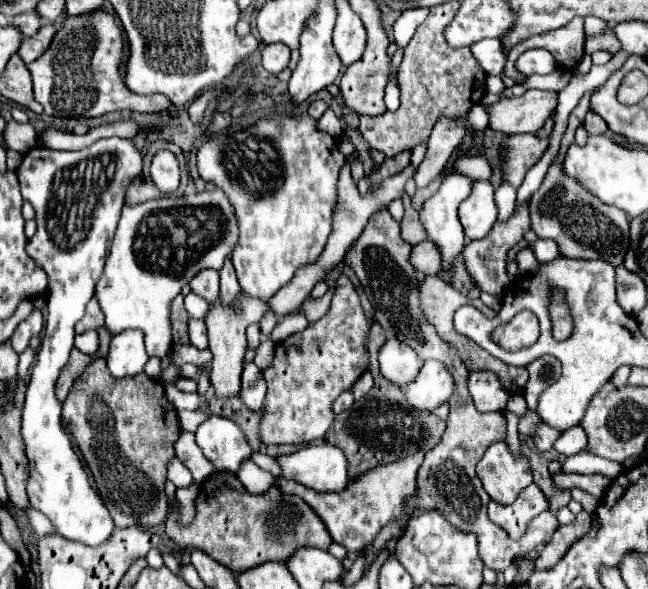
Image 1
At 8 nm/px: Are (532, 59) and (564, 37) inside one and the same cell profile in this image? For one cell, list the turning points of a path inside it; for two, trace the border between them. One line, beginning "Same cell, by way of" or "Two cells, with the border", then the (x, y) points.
Two cells, with the border (527, 77), (523, 76), (523, 74), (521, 74), (515, 68), (515, 62), (527, 50), (545, 49), (549, 52), (552, 52), (555, 61), (555, 67)

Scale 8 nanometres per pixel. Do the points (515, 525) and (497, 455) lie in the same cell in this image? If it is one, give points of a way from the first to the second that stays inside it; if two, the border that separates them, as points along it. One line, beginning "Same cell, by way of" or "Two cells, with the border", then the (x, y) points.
Two cells, with the border (490, 499), (493, 499), (495, 502), (500, 502), (504, 505), (512, 504), (517, 499), (517, 496), (522, 492), (523, 486), (531, 485), (532, 483)

